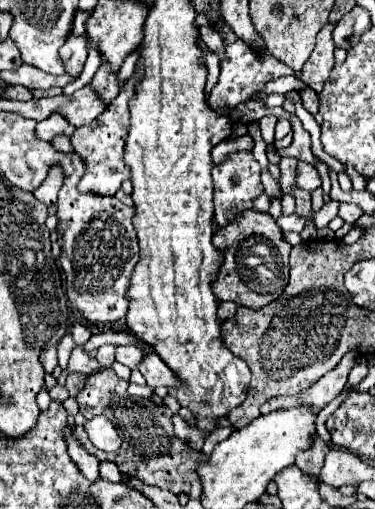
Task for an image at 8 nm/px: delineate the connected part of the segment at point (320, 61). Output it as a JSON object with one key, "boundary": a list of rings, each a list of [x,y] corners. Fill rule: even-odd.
{"boundary":[[[326,23],[324,29],[318,33],[318,41],[316,47],[310,55],[310,59],[306,61],[306,65],[302,67],[302,81],[312,87],[316,93],[322,91],[324,81],[330,75],[330,69],[334,67],[334,39],[332,39],[332,31],[334,31],[336,23]]]}

